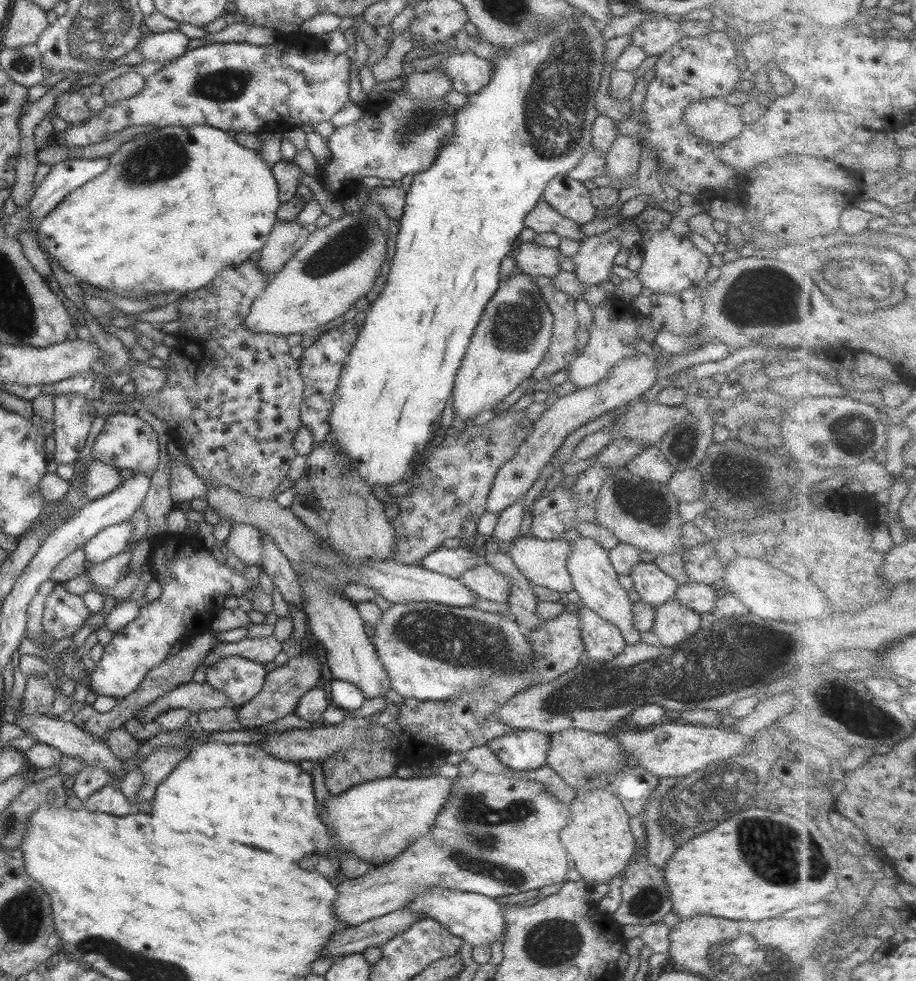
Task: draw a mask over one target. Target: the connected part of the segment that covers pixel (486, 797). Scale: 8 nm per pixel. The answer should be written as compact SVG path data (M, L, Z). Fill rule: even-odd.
M505 770L502 774L488 774L486 772L474 771L474 773L462 776L459 774L455 777L457 780L453 786L453 792L449 794L451 797L447 805L440 811L435 823L430 827L428 834L417 838L402 854L398 855L393 861L386 863L384 866L370 868L369 872L359 878L353 880L341 879L336 882L336 891L338 898L334 900L334 915L338 917L338 921L342 921L346 927L360 926L363 923L368 923L370 920L380 918L384 914L395 912L398 909L404 909L408 906L408 902L412 902L416 896L426 894L428 888L442 888L442 890L460 890L460 892L482 894L492 899L498 899L501 896L510 896L510 894L519 894L528 892L529 890L539 890L545 886L552 884L565 883L567 881L566 874L569 870L568 862L569 855L565 850L565 846L560 838L562 829L572 820L570 806L564 806L560 799L548 792L544 784L536 780L526 779L520 775L514 775L515 771Z

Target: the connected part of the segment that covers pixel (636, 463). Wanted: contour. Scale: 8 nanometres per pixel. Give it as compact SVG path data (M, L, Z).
M646 446L643 452L627 463L626 468L632 474L662 484L667 484L675 471L674 466L668 463L659 450L659 446Z

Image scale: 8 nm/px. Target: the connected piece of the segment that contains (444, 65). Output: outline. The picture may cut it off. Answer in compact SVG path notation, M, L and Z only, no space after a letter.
M471 49L452 51L433 66L433 70L437 68L447 74L451 90L460 94L476 94L490 82L493 75L492 63L478 57Z

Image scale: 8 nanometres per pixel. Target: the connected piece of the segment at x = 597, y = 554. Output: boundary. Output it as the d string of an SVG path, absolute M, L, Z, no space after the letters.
M580 537L571 543L571 551L567 556L567 571L573 580L573 590L579 594L584 607L611 622L620 629L626 644L640 642L640 632L633 627L633 602L628 598L628 591L618 583L618 573L614 570L609 559L609 550L592 538Z

